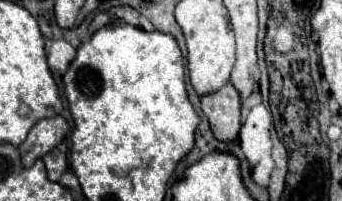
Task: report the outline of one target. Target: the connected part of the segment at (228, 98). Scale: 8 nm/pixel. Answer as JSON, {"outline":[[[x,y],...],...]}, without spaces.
{"outline":[[[226,83],[212,95],[202,97],[202,111],[208,117],[210,129],[218,141],[230,143],[240,131],[240,97],[236,89]]]}

